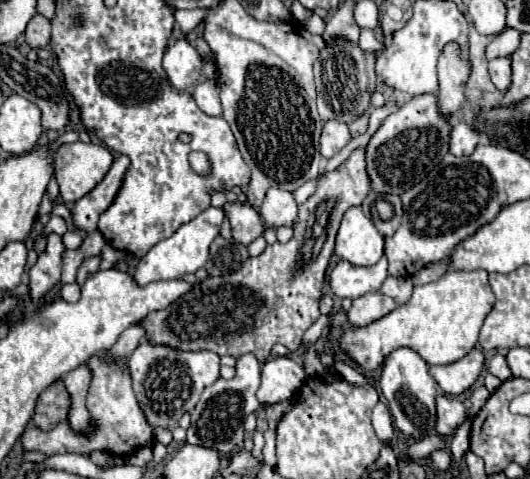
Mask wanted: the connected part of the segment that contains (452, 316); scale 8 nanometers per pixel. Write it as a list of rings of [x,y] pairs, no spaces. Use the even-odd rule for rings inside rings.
[[[451,270],[437,282],[415,286],[411,300],[397,306],[391,314],[367,326],[343,326],[339,348],[365,372],[381,368],[387,356],[403,346],[415,350],[429,366],[451,364],[475,348],[493,302],[495,296],[485,270]]]

